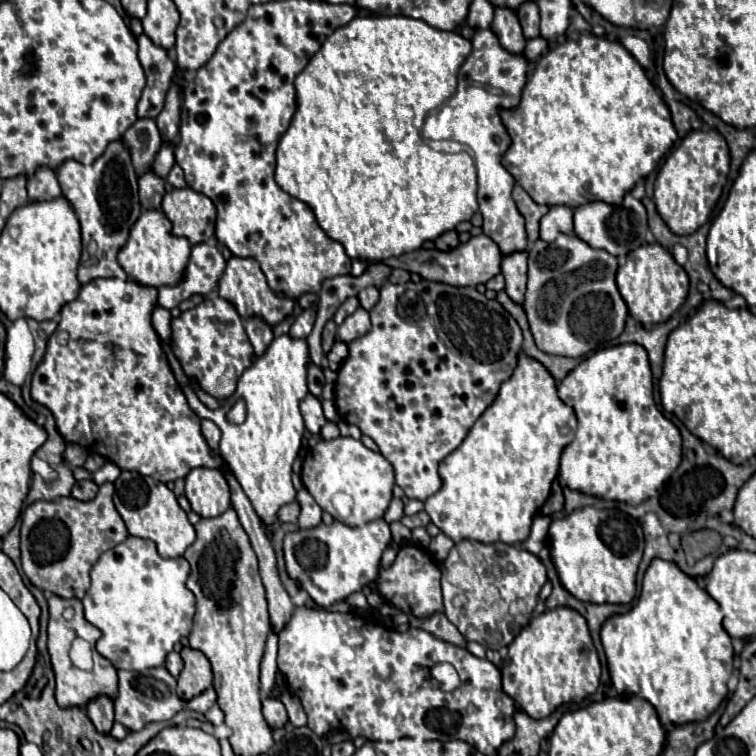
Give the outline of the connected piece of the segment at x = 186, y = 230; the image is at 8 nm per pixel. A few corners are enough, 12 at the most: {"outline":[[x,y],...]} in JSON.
{"outline":[[191,188],[167,192],[173,236],[191,244],[215,234],[213,202]]}

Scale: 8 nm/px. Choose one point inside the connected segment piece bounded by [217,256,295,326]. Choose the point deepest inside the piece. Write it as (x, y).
(243, 283)

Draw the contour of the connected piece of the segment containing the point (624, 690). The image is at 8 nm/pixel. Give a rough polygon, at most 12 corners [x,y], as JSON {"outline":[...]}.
{"outline":[[653,558],[601,628],[619,696],[705,720],[735,652],[719,604]]}

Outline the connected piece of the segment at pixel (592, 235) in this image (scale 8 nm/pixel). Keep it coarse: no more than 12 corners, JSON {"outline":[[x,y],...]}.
{"outline":[[645,206],[575,208],[575,234],[593,248],[625,258],[647,240]]}

